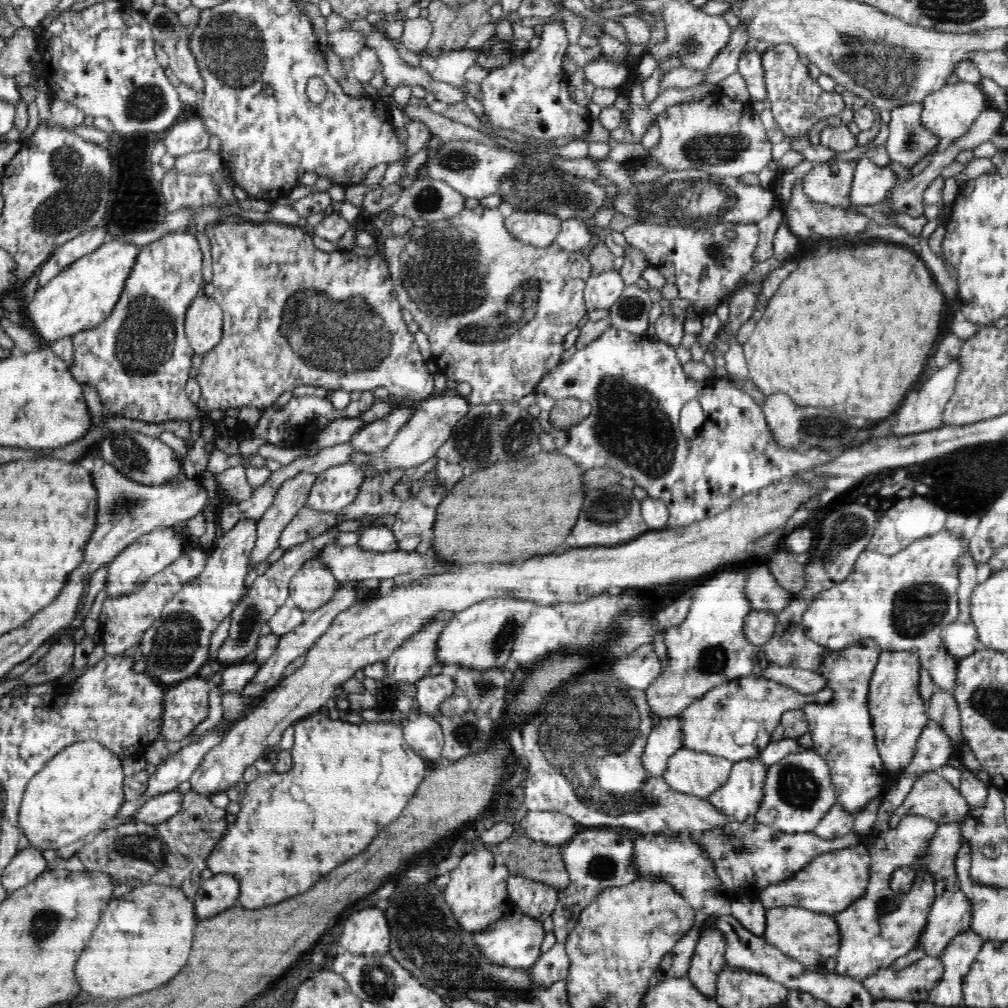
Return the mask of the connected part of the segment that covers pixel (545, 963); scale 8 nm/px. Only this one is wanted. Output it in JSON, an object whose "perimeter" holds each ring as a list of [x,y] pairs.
{"perimeter":[[[557,942],[548,952],[541,954],[536,964],[530,967],[527,970],[529,978],[545,990],[554,982],[565,981],[569,974],[569,957],[565,944]]]}

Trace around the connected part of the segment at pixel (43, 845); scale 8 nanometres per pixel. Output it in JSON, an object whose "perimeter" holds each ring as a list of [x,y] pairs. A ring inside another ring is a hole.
{"perimeter":[[[94,740],[74,742],[57,753],[39,770],[26,785],[20,808],[19,827],[21,833],[29,840],[29,846],[41,850],[57,851],[62,846],[78,842],[93,836],[106,827],[106,822],[117,814],[124,803],[124,770],[122,758]]]}

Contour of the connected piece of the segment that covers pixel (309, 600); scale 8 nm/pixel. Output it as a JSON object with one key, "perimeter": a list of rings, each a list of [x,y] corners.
{"perimeter":[[[318,558],[307,561],[289,582],[289,598],[305,613],[318,610],[334,596],[338,586],[330,570]]]}

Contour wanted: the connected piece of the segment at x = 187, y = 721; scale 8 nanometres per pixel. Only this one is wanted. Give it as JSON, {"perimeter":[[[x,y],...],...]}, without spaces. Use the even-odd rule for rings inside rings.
{"perimeter":[[[197,675],[166,688],[161,738],[178,742],[208,716],[211,686],[209,679]]]}

